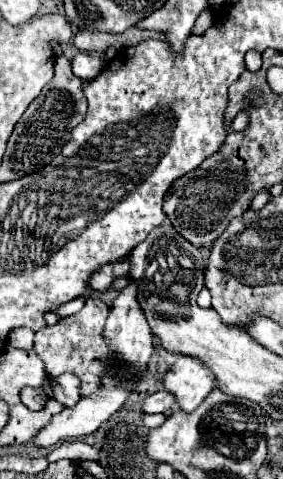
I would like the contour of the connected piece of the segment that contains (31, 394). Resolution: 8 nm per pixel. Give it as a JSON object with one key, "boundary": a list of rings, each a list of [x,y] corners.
{"boundary":[[[23,388],[19,396],[25,402],[25,406],[31,410],[39,410],[47,402],[47,394],[43,388]]]}

